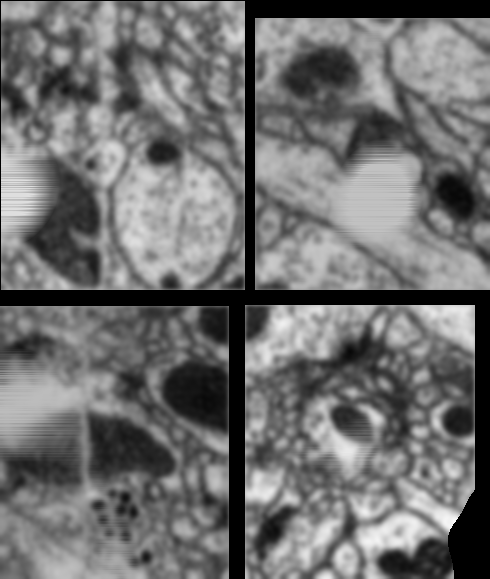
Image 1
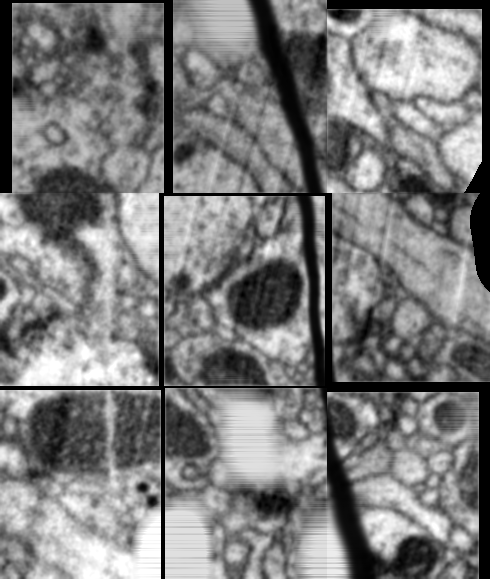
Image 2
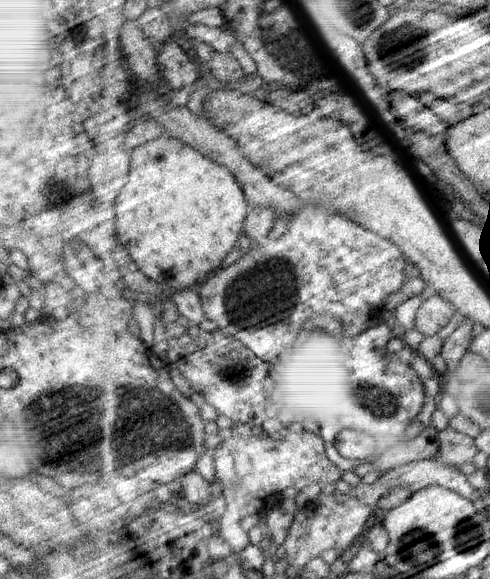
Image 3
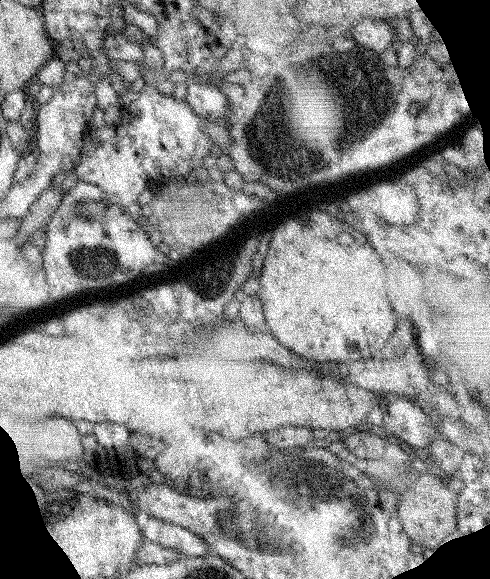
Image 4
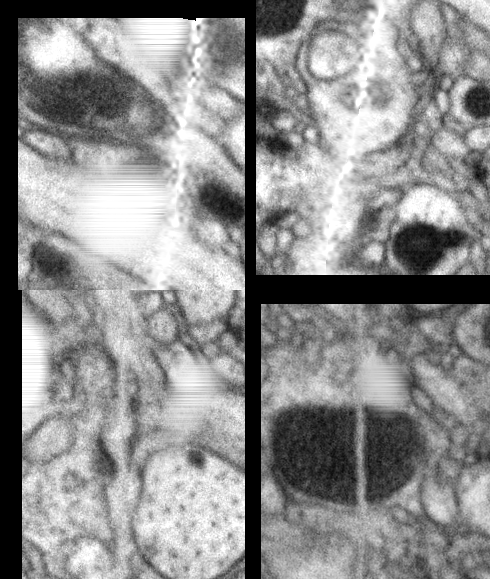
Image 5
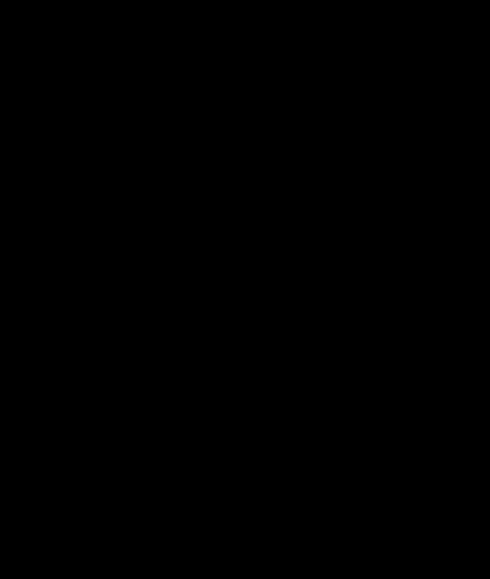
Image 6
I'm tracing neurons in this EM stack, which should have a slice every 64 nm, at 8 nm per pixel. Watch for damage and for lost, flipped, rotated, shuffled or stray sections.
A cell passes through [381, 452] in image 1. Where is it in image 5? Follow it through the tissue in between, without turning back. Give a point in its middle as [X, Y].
[378, 164]

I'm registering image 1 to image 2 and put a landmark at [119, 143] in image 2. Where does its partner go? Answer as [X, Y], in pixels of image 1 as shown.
[96, 143]

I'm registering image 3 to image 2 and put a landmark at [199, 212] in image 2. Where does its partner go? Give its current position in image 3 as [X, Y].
[190, 212]

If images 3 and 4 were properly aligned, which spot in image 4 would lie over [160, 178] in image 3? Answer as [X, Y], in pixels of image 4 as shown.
[360, 318]

